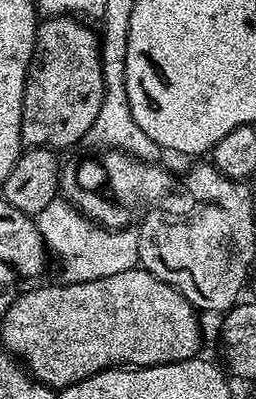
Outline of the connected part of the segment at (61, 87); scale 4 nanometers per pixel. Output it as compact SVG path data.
M48 16L35 29L35 49L31 55L31 65L27 68L27 84L23 88L23 117L21 118L21 138L23 144L28 149L49 148L60 150L59 148L71 148L78 140L82 141L87 132L93 126L97 119L97 110L101 110L103 96L103 78L102 78L102 58L100 56L100 37L91 28L86 28L82 19L74 16Z

